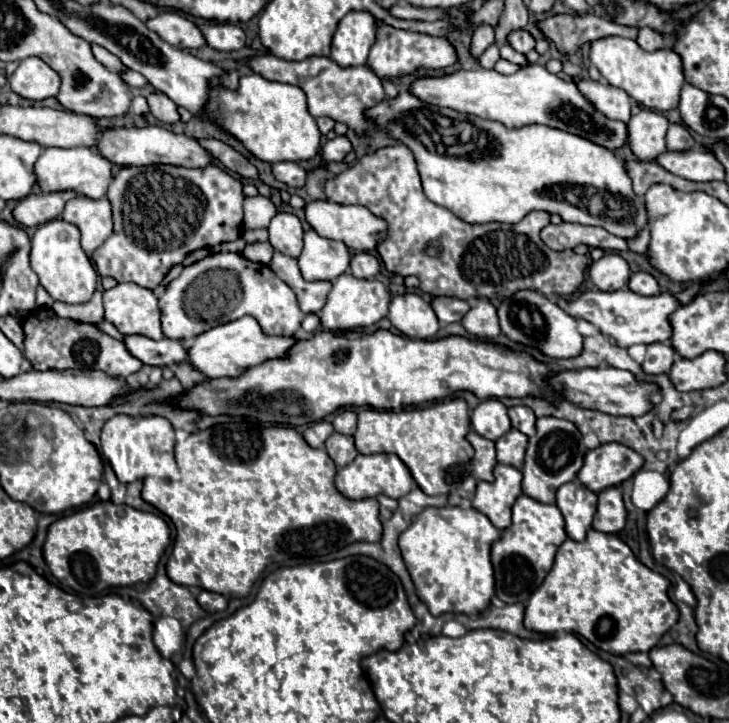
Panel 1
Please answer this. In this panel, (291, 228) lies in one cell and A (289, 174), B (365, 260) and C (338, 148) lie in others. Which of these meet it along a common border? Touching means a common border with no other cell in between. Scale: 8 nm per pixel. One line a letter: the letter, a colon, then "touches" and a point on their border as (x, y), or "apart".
A: apart
B: apart
C: apart

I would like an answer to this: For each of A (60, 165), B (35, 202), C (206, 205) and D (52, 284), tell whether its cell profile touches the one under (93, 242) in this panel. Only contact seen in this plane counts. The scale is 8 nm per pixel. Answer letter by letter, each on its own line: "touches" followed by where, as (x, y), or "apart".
A: touches (91, 197)
B: touches (65, 205)
C: touches (112, 225)
D: touches (78, 232)

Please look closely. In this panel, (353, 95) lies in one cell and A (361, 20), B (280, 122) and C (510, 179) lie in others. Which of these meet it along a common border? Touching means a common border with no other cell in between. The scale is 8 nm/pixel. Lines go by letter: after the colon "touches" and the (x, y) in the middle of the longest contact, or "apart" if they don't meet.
A: touches (344, 67)
B: touches (293, 85)
C: touches (369, 108)

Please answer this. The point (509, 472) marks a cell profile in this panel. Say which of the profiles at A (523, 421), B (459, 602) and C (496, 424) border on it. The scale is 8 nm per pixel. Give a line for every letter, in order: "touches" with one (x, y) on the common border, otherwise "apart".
A: apart
B: touches (486, 516)
C: apart

